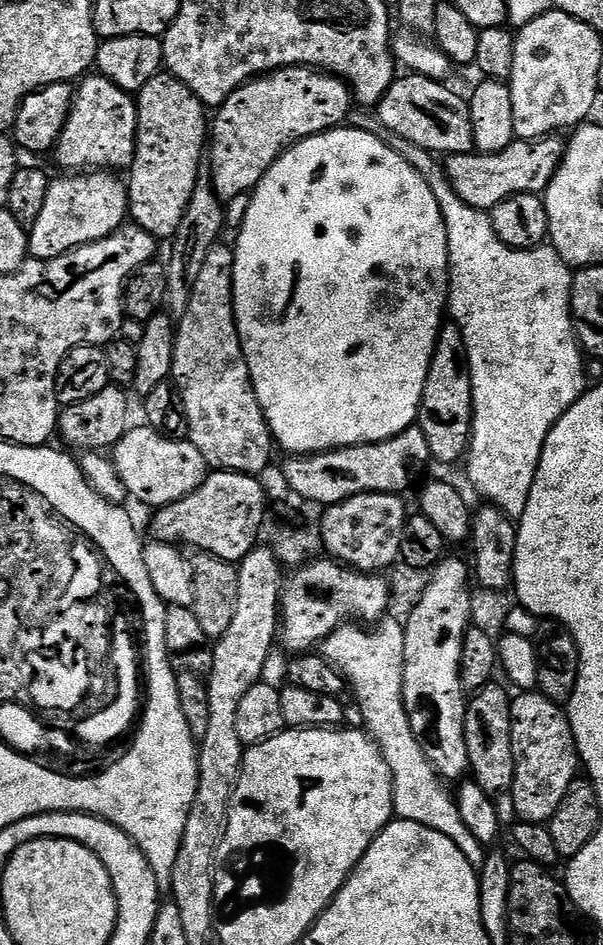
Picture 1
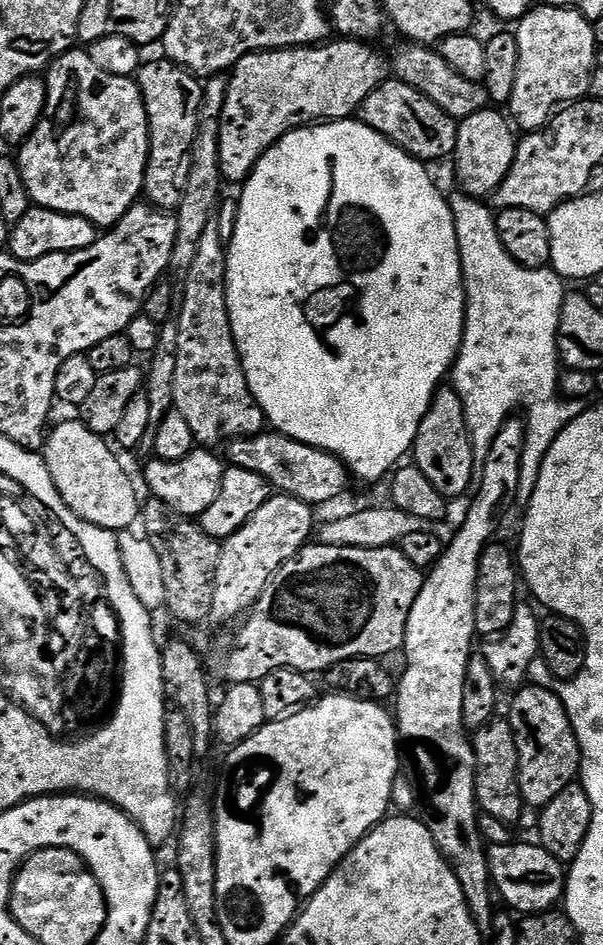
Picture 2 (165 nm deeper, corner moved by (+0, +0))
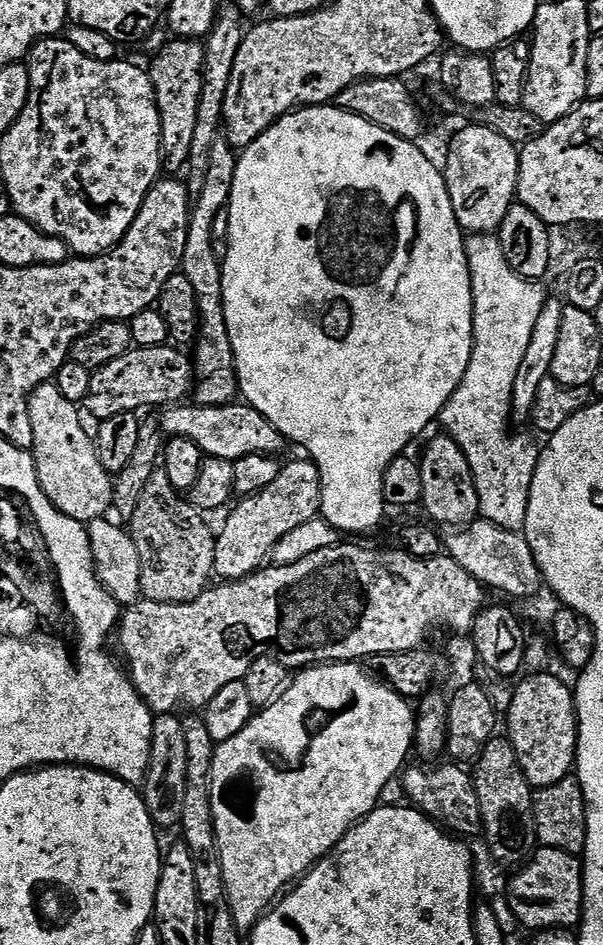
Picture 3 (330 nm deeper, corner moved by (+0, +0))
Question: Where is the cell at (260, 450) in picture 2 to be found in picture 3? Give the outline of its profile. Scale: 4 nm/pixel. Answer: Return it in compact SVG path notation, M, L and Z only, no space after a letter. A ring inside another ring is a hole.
M184 402L179 406L169 407L165 412L168 412L162 416L162 431L165 437L190 438L194 446L204 451L205 457L214 460L235 462L250 454L276 456L286 447L284 435L247 402L233 402L222 406L202 406L195 402Z

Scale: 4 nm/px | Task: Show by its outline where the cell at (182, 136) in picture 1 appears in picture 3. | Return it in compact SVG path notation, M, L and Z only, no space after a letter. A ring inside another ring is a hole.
M172 38L155 53L156 61L150 67L152 85L156 95L156 105L162 126L162 164L169 173L176 174L180 167L190 161L190 150L194 146L194 126L198 123L198 102L202 98L202 78L204 77L204 46L199 39L185 40Z

